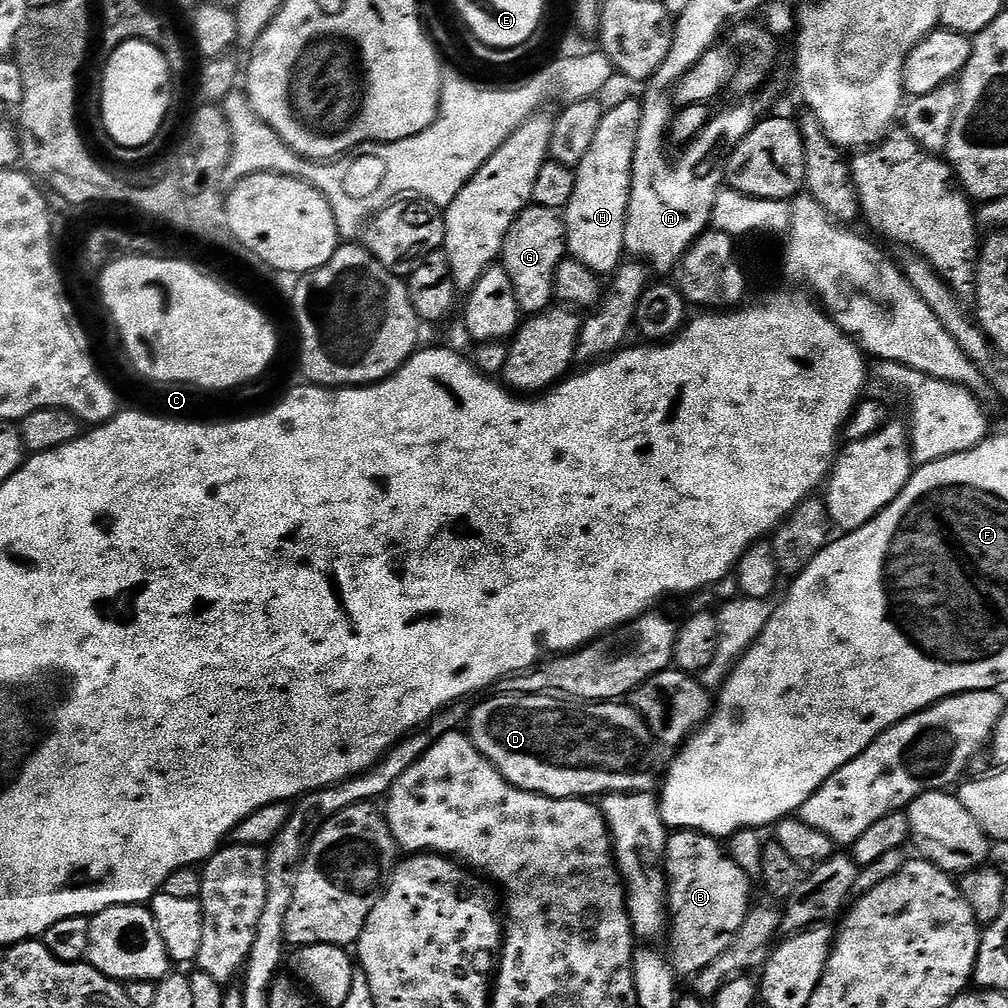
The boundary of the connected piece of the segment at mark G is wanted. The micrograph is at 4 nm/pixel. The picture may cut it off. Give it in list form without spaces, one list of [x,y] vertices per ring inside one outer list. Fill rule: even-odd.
[[[529,204],[522,210],[514,226],[510,226],[510,234],[506,234],[499,263],[506,270],[506,274],[510,274],[514,298],[521,313],[535,314],[553,307],[554,274],[560,263],[566,259],[567,247],[568,239],[561,213],[546,210],[546,206]]]

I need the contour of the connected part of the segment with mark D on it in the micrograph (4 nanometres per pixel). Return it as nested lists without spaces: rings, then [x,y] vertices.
[[[503,694],[492,696],[481,702],[477,708],[471,709],[466,721],[467,735],[471,736],[474,746],[497,768],[508,783],[523,792],[539,792],[542,796],[553,796],[555,800],[570,800],[573,798],[603,798],[609,794],[631,794],[633,792],[655,793],[661,787],[662,777],[666,772],[665,749],[655,734],[648,729],[648,723],[624,702],[565,702],[552,694],[543,696],[522,696],[519,694]]]

